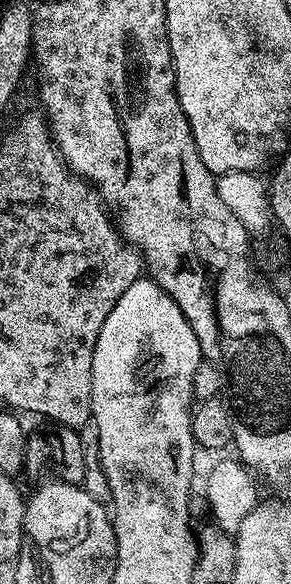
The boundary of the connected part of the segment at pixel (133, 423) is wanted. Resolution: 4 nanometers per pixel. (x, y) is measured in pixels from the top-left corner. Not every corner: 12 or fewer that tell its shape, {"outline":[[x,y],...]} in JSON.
{"outline":[[150,278],[101,326],[103,440],[191,440],[193,326]]}

